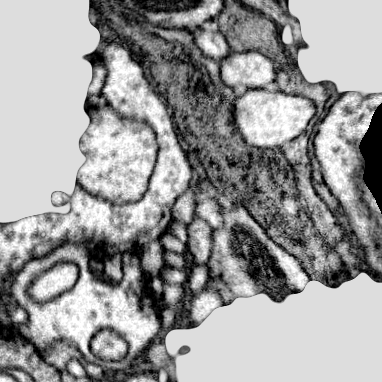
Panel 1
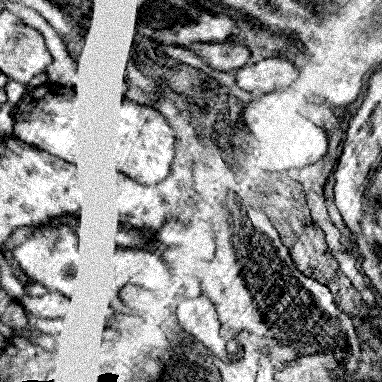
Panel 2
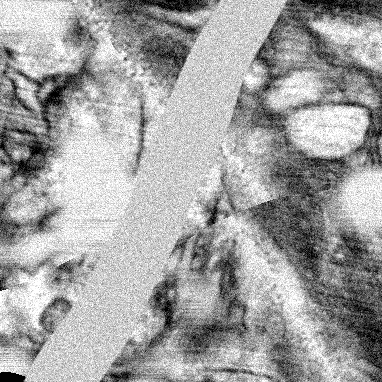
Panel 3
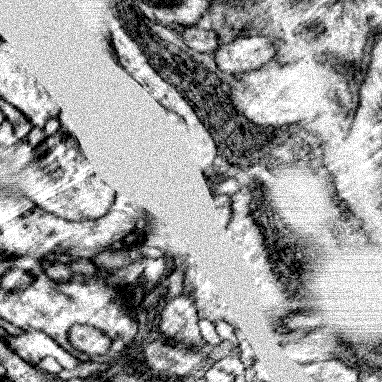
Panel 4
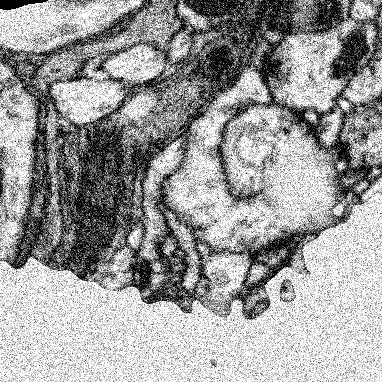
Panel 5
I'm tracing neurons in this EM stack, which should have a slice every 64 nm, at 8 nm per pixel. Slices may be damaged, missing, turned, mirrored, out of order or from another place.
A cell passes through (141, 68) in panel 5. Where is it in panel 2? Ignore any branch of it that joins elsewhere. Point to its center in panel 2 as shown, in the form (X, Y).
(271, 73)

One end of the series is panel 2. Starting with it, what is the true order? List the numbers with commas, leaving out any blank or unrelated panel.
2, 4, 1, 3, 5

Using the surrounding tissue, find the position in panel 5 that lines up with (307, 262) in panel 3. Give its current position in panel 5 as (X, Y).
(83, 255)

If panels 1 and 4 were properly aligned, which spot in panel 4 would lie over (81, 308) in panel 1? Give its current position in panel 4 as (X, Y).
(49, 307)

